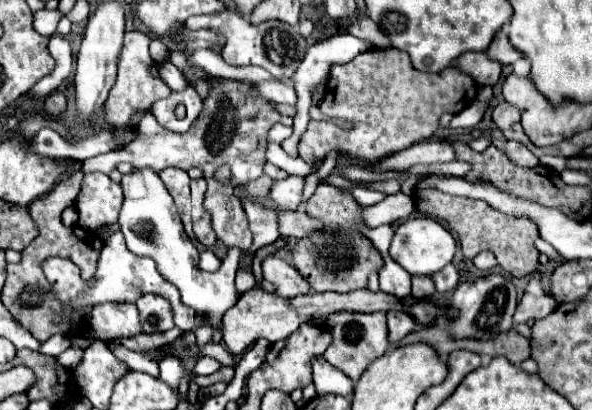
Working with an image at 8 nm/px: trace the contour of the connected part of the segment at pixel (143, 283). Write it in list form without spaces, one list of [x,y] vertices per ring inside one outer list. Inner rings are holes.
[[[112,226],[108,230],[106,236],[112,236],[106,238],[104,242],[104,248],[102,248],[102,254],[98,258],[98,266],[96,266],[96,274],[92,280],[82,280],[80,276],[80,268],[76,264],[72,264],[70,260],[66,258],[48,258],[44,262],[44,274],[52,286],[52,292],[58,296],[60,304],[64,310],[70,310],[70,316],[68,316],[68,322],[72,324],[76,320],[74,312],[80,312],[84,314],[84,310],[88,306],[94,306],[94,304],[102,304],[102,302],[136,302],[140,296],[144,296],[146,292],[152,292],[152,294],[160,294],[164,296],[170,304],[172,304],[172,310],[174,310],[174,324],[188,332],[194,328],[194,312],[192,308],[180,304],[180,292],[168,284],[168,280],[164,280],[164,276],[160,276],[158,268],[156,268],[156,262],[150,260],[150,258],[140,258],[136,254],[132,254],[128,248],[126,248],[126,242],[124,242],[124,236],[122,232],[116,232],[118,226]]]

